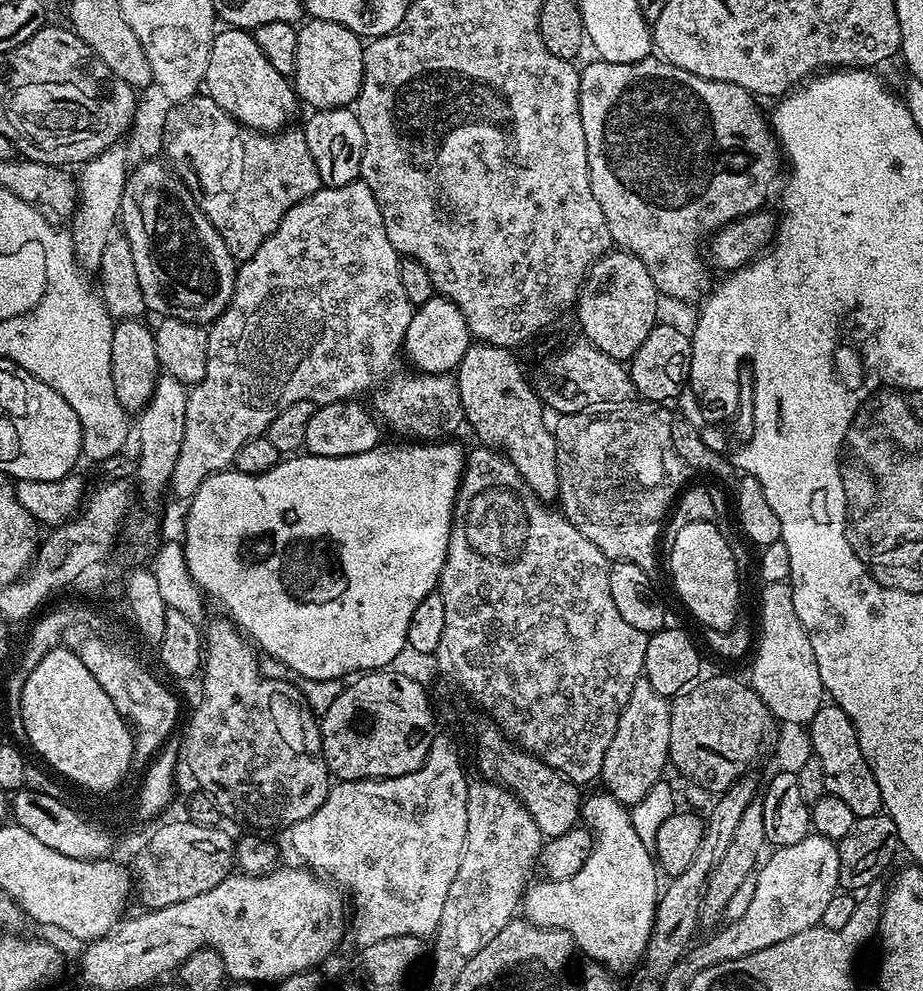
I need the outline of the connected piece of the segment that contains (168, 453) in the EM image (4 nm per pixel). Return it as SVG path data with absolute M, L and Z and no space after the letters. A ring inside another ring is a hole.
M161 374L154 386L153 396L138 414L140 425L135 425L135 439L141 442L141 458L138 467L140 484L148 492L160 492L172 483L174 465L178 462L178 450L182 450L182 438L186 434L186 402L189 389L178 378Z

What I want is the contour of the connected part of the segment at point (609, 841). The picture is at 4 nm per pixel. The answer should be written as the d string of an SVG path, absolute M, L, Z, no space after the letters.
M600 790L597 796L583 801L582 824L594 837L592 852L584 860L582 870L574 874L574 878L565 880L548 880L535 888L527 889L522 901L522 916L530 924L540 928L557 928L572 936L577 949L588 955L589 961L603 964L616 974L631 973L644 958L648 939L652 936L652 927L656 921L656 904L658 887L656 876L658 868L654 863L653 853L644 845L642 837L636 833L632 820L628 817L629 809L619 804L607 791Z

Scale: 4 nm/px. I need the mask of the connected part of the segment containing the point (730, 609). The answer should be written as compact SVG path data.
M711 520L690 522L671 537L672 549L668 552L668 568L672 571L672 584L688 612L704 624L705 629L722 630L737 623L736 611L740 608L740 572L736 569L736 556L728 540L716 529Z

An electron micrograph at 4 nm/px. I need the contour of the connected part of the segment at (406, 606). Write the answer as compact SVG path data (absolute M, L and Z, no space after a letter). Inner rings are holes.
M452 442L396 443L400 444L385 443L362 454L338 458L292 454L262 473L240 473L235 470L215 472L201 482L192 499L187 501L188 517L184 520L182 543L190 578L201 592L211 599L213 596L229 612L227 615L231 623L235 624L265 657L273 656L278 663L285 664L292 672L297 672L297 677L339 680L353 674L387 669L391 665L388 663L400 651L405 651L410 617L418 607L418 602L422 602L426 594L437 591L444 559L448 553L452 511L456 509L456 495L464 473L466 452L456 444L448 444Z

